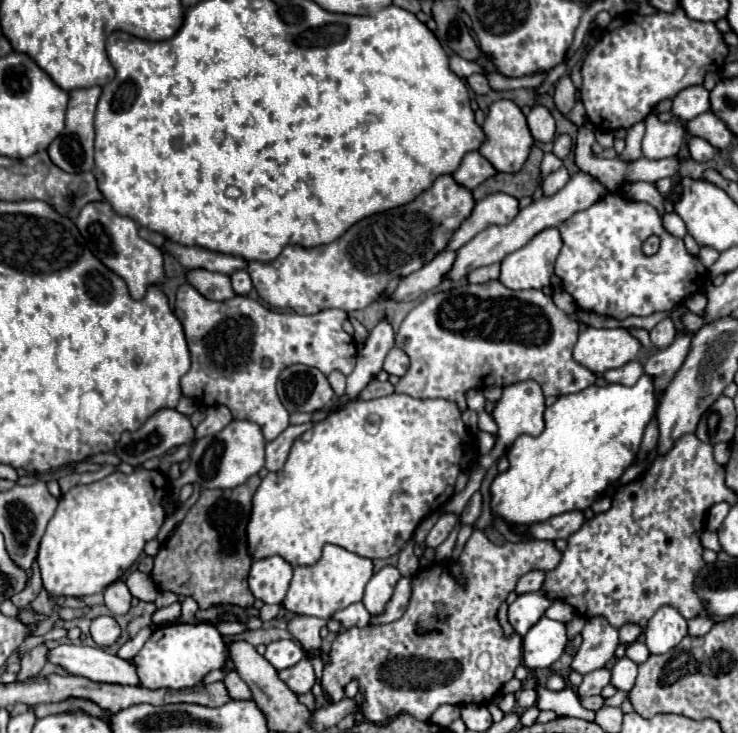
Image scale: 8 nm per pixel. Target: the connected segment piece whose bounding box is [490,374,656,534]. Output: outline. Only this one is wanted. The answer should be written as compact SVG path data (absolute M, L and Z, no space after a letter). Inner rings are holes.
M646 374L634 386L588 386L576 394L560 396L544 412L544 432L540 436L522 434L508 448L510 466L490 486L492 516L522 534L552 516L590 508L636 460L644 428L654 412L654 384Z

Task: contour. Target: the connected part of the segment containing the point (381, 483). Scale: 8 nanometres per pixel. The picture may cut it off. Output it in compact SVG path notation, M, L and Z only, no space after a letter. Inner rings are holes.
M390 394L384 398L368 400L368 402L352 402L346 410L340 410L338 414L330 414L326 420L316 424L314 428L306 430L302 436L298 436L292 444L292 450L288 454L288 460L284 464L284 472L268 472L266 478L262 478L256 494L252 496L252 518L248 520L248 556L252 560L260 558L270 558L270 556L282 556L290 566L312 566L320 560L322 548L326 544L336 544L348 552L354 552L362 558L390 558L396 552L404 548L416 526L434 510L438 510L438 500L440 508L450 500L454 494L454 484L456 478L462 470L468 470L474 466L478 460L478 440L476 436L464 426L460 418L460 408L456 402L448 402L444 398L430 398L430 400L416 400L408 394Z

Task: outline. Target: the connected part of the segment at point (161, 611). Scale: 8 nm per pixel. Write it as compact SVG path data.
M174 602L170 606L164 606L164 608L158 608L154 614L152 614L152 624L162 624L162 622L174 622L178 620L180 616L180 604Z

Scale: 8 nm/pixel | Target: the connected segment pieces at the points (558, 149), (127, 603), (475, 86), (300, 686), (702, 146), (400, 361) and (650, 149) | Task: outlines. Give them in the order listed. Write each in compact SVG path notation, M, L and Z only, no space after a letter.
M562 134L562 136L558 136L558 138L554 140L552 152L554 152L558 158L564 160L564 158L570 154L570 148L572 148L572 138L570 138L568 134Z
M114 582L104 590L104 602L114 614L126 614L131 607L133 596L130 594L126 582Z
M472 74L472 76L468 76L468 86L476 94L488 94L490 92L490 86L488 86L488 80L486 80L484 74Z
M302 658L296 666L290 666L288 670L279 671L278 676L296 694L308 692L312 688L312 684L316 682L314 668L312 668L312 664L310 664L308 658Z
M690 138L688 150L690 150L690 158L696 162L708 162L716 154L716 148L704 138Z
M392 348L384 360L384 372L404 376L406 370L408 370L408 356L400 348Z
M656 114L646 118L646 136L642 142L642 154L650 160L676 156L684 142L684 128L678 122L662 122Z

